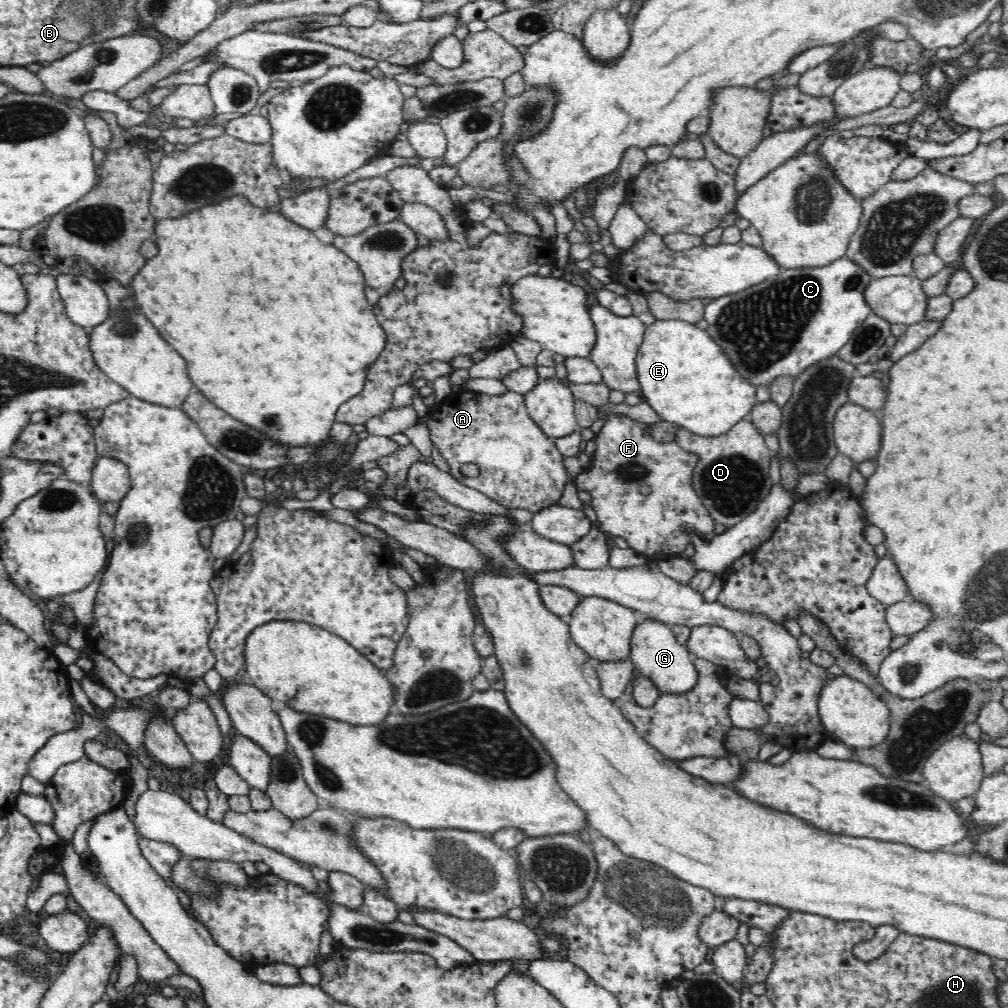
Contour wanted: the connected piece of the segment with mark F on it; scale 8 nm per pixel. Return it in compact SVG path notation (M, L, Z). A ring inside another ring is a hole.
M610 415L604 430L597 434L594 464L578 480L578 488L592 494L592 508L596 512L598 526L602 532L622 536L638 553L649 558L665 560L678 556L686 550L688 544L694 544L696 538L712 540L716 536L715 521L710 518L706 506L698 495L691 490L692 470L696 470L697 458L678 446L674 441L662 442L646 433L646 425L625 415ZM642 486L648 486L650 492L642 494Z

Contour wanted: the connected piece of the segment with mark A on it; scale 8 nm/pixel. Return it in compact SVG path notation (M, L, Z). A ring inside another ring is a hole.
M508 390L510 394L504 396L486 396L476 392L462 392L452 394L440 410L436 408L436 420L432 420L430 432L434 446L446 458L450 473L462 484L474 488L499 502L506 508L524 508L534 513L542 507L558 505L558 499L564 492L563 482L567 479L567 470L564 466L563 454L558 450L554 440L549 439L544 431L534 422L524 407L523 395ZM463 464L476 464L480 475L468 478L462 474Z

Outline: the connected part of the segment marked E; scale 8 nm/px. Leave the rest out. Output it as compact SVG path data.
M656 320L644 328L644 342L636 350L635 369L640 393L644 401L666 422L700 436L720 436L727 432L738 420L747 420L748 414L757 404L757 387L745 382L740 376L734 376L734 368L726 362L726 356L710 344L708 334L702 328L681 320Z

